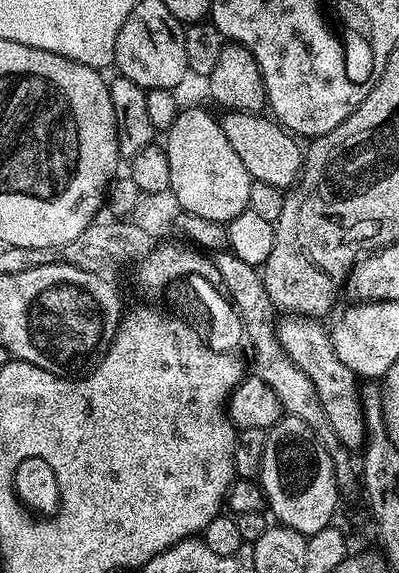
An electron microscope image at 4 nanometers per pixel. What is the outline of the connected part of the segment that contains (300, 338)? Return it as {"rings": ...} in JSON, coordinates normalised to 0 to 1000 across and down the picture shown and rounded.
{"rings":[[[724,548],[704,553],[692,565],[692,590],[707,607],[727,621],[742,640],[782,665],[787,684],[807,705],[807,719],[832,743],[837,761],[855,778],[875,789],[892,789],[912,777],[912,721],[902,712],[897,661],[892,654],[847,628],[837,614],[832,585],[817,574],[815,564],[787,555],[762,555],[752,548]]]}

